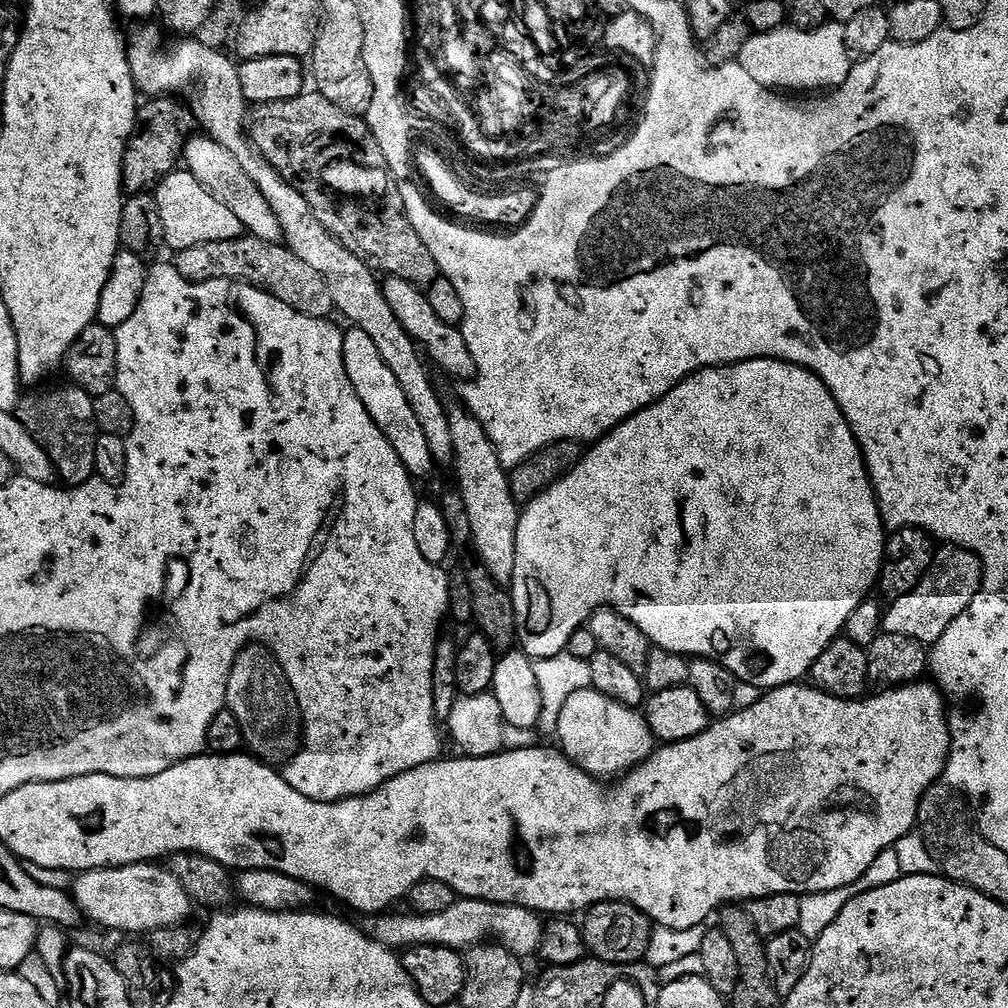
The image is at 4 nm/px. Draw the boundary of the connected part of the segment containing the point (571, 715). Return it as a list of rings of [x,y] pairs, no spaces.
[[[592,687],[578,690],[562,706],[556,736],[559,751],[593,778],[627,774],[654,751],[652,731],[643,711],[622,706],[622,702],[614,702],[614,698],[606,698]]]

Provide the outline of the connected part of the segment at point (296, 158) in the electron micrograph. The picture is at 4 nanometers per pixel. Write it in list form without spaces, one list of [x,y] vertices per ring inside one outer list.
[[[305,90],[298,98],[286,102],[270,102],[259,105],[251,113],[246,135],[255,151],[291,188],[296,188],[306,198],[312,215],[326,226],[326,230],[346,250],[350,250],[364,265],[377,274],[397,276],[417,286],[427,286],[438,279],[434,254],[426,250],[426,242],[410,226],[402,202],[402,194],[396,185],[386,158],[372,136],[372,131],[360,116],[338,110],[320,92]]]

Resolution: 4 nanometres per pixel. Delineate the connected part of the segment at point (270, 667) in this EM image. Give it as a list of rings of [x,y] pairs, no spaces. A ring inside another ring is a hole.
[[[255,642],[245,644],[230,670],[224,699],[227,711],[232,712],[234,718],[238,718],[238,726],[242,726],[244,748],[251,755],[272,762],[275,756],[288,758],[299,749],[302,743],[300,703],[269,648]]]

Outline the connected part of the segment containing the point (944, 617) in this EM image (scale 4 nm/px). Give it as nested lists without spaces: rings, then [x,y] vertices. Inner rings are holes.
[[[948,546],[945,552],[935,557],[927,574],[920,580],[919,586],[905,596],[891,601],[882,616],[882,628],[890,634],[906,634],[906,638],[918,638],[926,646],[934,645],[946,626],[972,606],[974,598],[980,592],[980,583],[984,580],[984,568],[980,560],[964,548]]]

